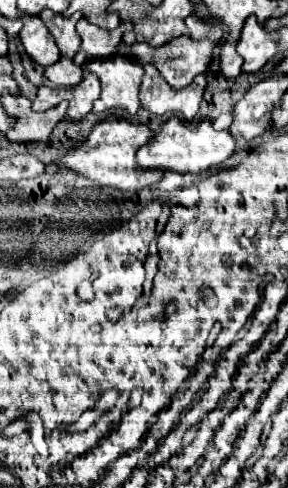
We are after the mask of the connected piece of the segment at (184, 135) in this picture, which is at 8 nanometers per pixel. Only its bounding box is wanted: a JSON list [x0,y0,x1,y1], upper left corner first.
[136,117,236,173]

